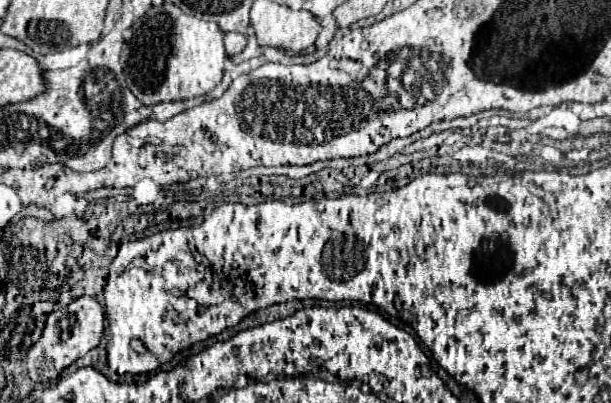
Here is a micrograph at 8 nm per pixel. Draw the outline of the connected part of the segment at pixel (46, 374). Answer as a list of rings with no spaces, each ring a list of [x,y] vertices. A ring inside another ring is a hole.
[[[81,296],[81,298],[73,300],[67,308],[51,312],[39,342],[33,344],[31,350],[27,352],[29,378],[33,382],[41,382],[41,384],[57,382],[63,368],[67,368],[77,358],[85,356],[91,348],[95,348],[99,344],[99,340],[103,336],[103,322],[105,322],[103,308],[91,296]]]

